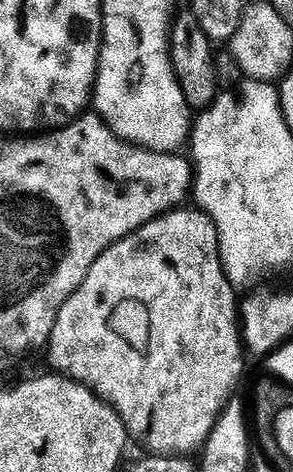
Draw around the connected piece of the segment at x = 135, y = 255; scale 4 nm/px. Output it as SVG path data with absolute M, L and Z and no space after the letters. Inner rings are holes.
M180 207L155 217L145 223L137 231L133 231L125 239L109 247L93 263L85 283L59 308L57 319L53 323L51 337L45 344L47 361L52 365L56 374L72 377L83 385L88 385L102 401L107 402L123 421L124 427L132 438L135 437L143 445L148 445L150 452L155 455L189 455L193 449L198 450L206 445L207 436L219 420L222 412L232 400L235 384L243 373L243 357L245 346L241 336L241 305L235 302L236 286L232 285L227 273L223 270L223 260L219 258L219 236L211 218L198 207Z

